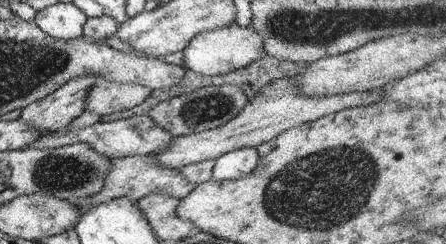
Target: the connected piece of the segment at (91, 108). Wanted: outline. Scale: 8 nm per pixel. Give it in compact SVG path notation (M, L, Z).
M102 80L90 88L84 110L107 118L114 113L134 110L152 94L152 91L147 86Z

